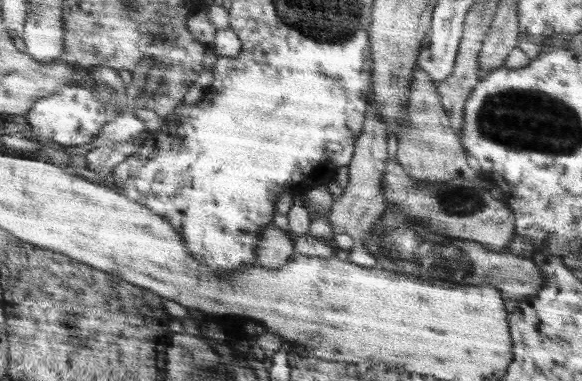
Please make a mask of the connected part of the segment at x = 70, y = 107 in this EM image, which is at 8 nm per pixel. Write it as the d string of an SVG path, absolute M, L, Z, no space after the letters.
M70 83L49 97L38 100L29 114L27 126L39 137L47 137L63 146L80 146L98 138L101 127L107 122L102 101L88 87Z

